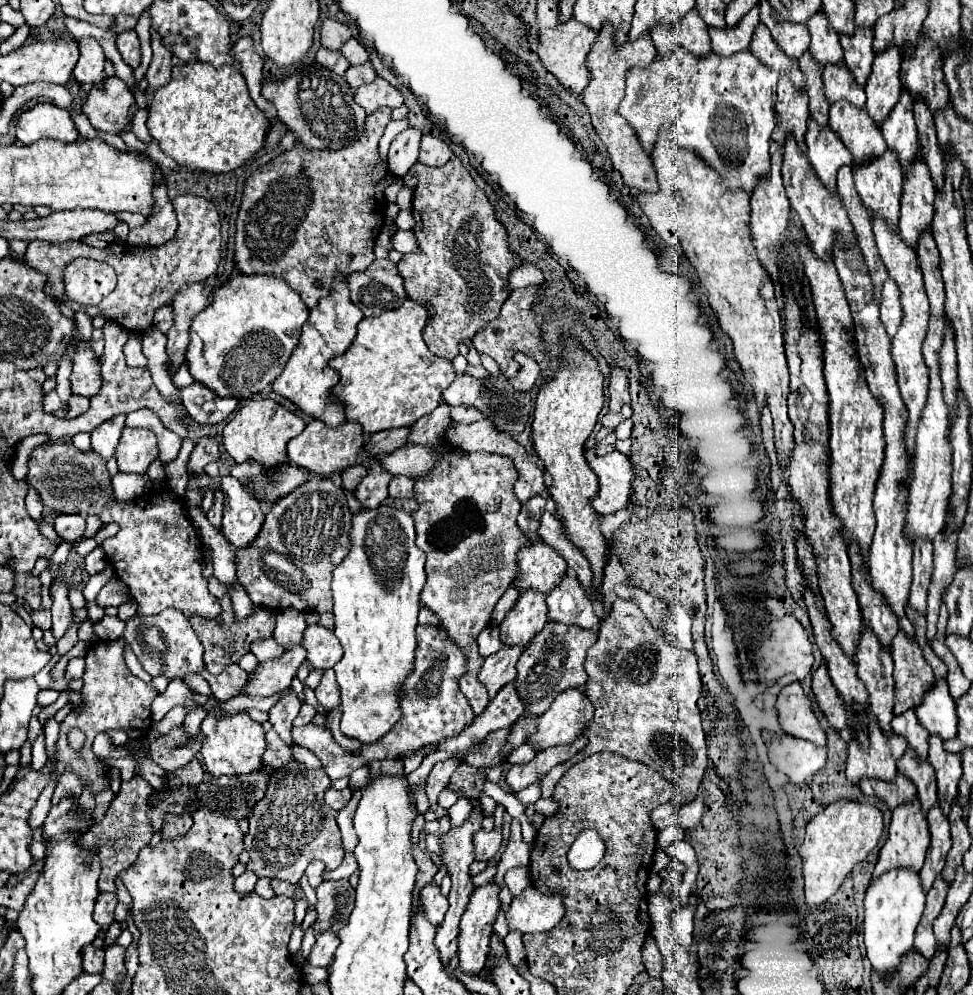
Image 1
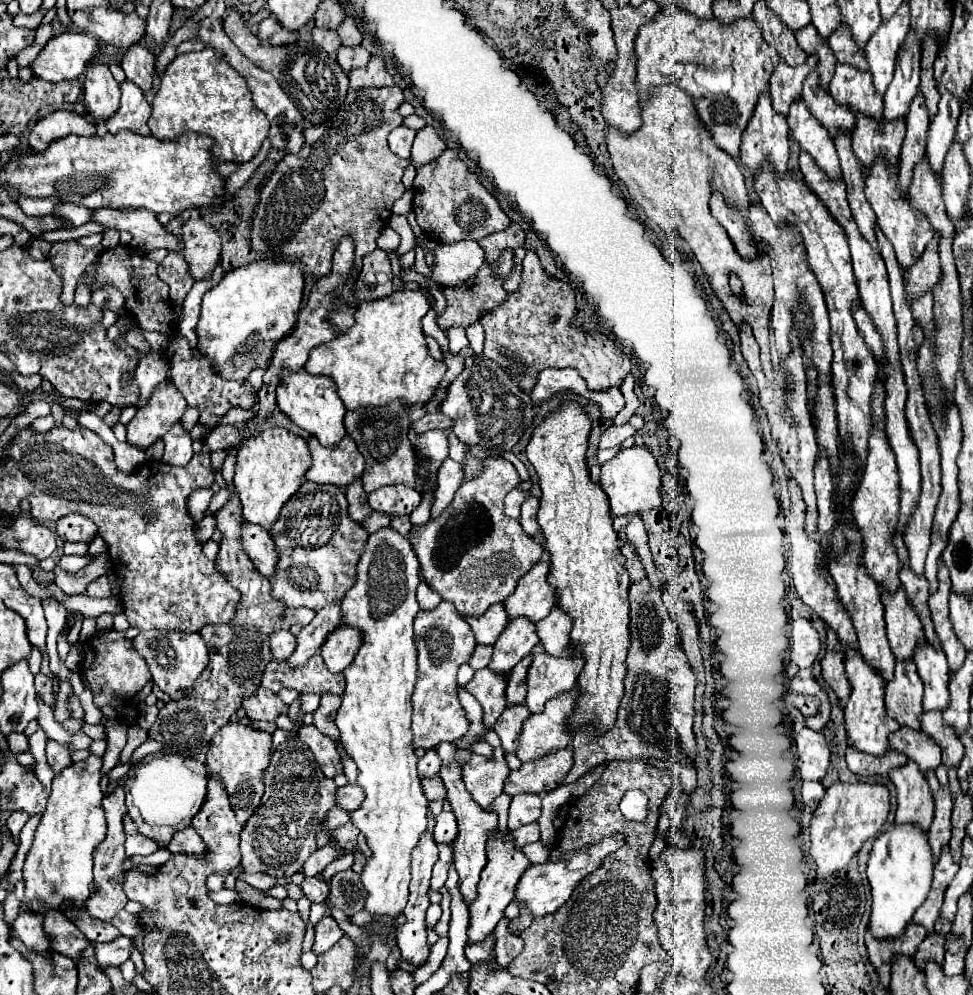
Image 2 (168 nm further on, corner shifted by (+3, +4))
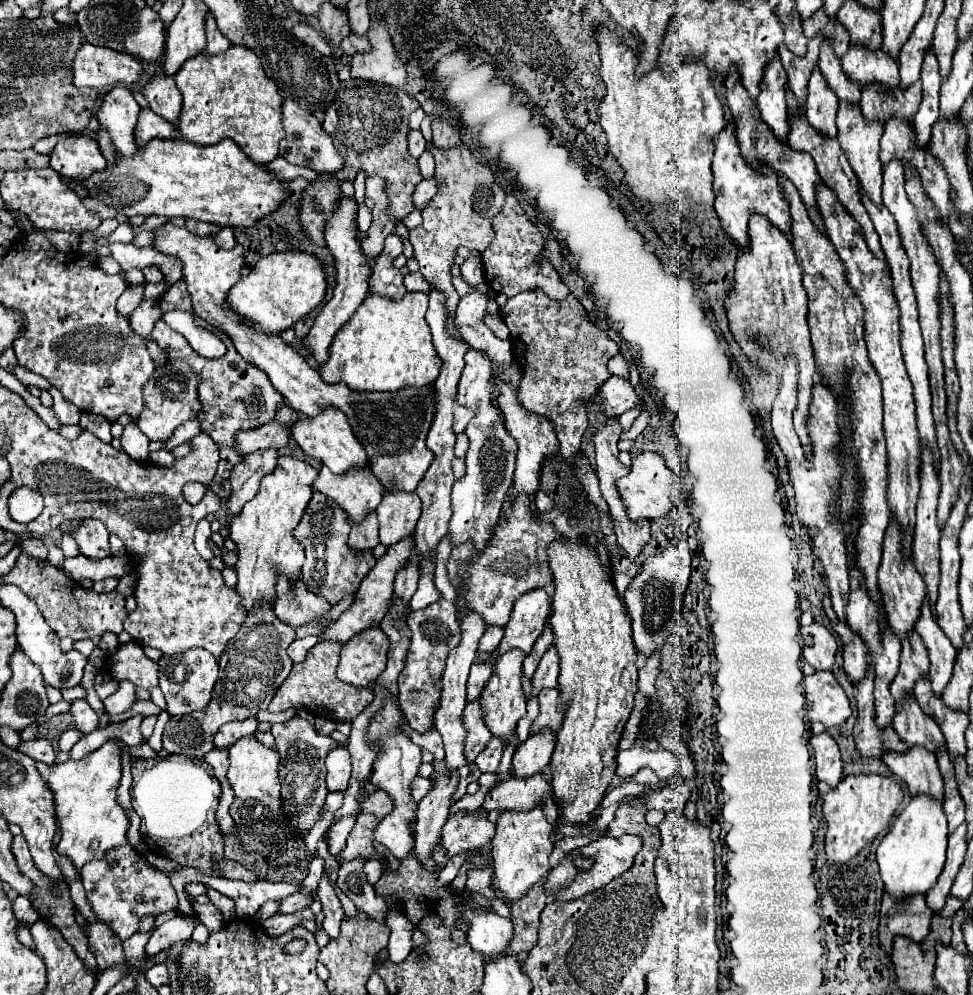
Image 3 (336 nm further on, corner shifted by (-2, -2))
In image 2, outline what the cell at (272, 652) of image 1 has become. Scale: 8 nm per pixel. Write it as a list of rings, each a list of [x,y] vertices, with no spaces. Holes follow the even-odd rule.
[[[276,631],[274,635],[270,635],[270,651],[274,655],[274,659],[284,661],[294,653],[296,647],[296,637],[290,631]]]

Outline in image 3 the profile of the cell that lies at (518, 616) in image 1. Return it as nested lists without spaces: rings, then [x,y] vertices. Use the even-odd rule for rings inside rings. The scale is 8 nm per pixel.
[[[511,649],[505,655],[501,655],[493,669],[493,675],[489,677],[489,681],[481,693],[481,705],[485,709],[487,727],[491,729],[491,733],[495,737],[501,737],[505,743],[515,739],[515,725],[525,715],[527,699],[523,695],[523,685],[521,685],[523,659],[525,659],[525,653],[521,649]]]

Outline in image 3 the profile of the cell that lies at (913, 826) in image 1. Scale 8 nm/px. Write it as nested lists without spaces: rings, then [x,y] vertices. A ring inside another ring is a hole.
[[[911,747],[907,753],[887,753],[887,757],[883,757],[883,763],[891,769],[893,775],[907,783],[911,797],[943,797],[943,779],[933,753],[927,753],[919,747]]]

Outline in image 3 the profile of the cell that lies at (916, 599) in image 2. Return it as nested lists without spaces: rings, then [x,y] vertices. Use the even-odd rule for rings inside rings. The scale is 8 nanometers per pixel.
[[[923,461],[923,469],[921,469],[921,495],[917,501],[917,523],[915,523],[915,537],[913,537],[913,565],[917,569],[917,573],[923,577],[925,585],[927,585],[927,599],[931,609],[935,609],[935,601],[937,601],[937,585],[939,585],[939,537],[941,531],[937,527],[935,521],[935,511],[937,511],[937,497],[939,497],[939,481],[933,469],[933,461]]]

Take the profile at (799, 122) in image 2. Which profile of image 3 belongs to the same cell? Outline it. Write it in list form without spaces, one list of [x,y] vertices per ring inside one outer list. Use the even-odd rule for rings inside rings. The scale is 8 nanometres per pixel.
[[[819,69],[813,71],[809,79],[809,97],[805,105],[805,117],[811,127],[815,127],[823,137],[835,139],[835,113],[837,113],[837,101],[835,93],[827,89],[827,83],[823,81],[823,75]]]

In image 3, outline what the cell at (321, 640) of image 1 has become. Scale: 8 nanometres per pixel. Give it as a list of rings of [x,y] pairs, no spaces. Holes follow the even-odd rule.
[[[379,627],[357,633],[341,647],[337,665],[339,679],[355,687],[369,687],[387,665],[387,649],[389,639]]]

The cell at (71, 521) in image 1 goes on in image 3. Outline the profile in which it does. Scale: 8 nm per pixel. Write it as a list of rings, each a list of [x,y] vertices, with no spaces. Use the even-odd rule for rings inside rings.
[[[83,519],[77,527],[69,529],[67,535],[71,535],[77,541],[79,551],[85,557],[103,559],[111,555],[107,527],[99,519]]]

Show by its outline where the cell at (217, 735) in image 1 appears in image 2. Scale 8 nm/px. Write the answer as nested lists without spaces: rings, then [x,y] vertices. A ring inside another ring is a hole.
[[[228,723],[212,741],[206,755],[206,765],[212,773],[216,773],[228,791],[230,805],[236,813],[240,825],[244,825],[254,809],[258,807],[262,793],[264,793],[264,773],[272,757],[272,735],[264,731],[254,731],[242,723]]]

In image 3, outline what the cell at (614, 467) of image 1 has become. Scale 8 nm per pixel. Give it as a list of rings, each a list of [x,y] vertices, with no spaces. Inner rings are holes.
[[[645,451],[637,457],[631,459],[629,465],[629,473],[621,479],[615,481],[617,491],[621,495],[621,501],[625,505],[625,513],[629,519],[657,519],[657,517],[665,517],[671,509],[671,487],[675,481],[675,473],[665,465],[665,461],[661,459],[661,455],[653,453],[653,451]]]

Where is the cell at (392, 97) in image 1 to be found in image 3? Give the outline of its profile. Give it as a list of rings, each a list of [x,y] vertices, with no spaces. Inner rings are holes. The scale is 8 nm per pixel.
[[[375,19],[367,37],[371,41],[371,53],[355,55],[351,59],[351,77],[389,85],[395,89],[405,89],[407,85],[405,67],[397,51],[393,49],[387,25],[381,19]]]

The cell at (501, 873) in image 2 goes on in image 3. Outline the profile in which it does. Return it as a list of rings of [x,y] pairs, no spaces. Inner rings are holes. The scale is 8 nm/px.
[[[531,809],[531,813],[505,811],[499,815],[499,821],[495,825],[495,837],[489,845],[493,855],[493,887],[503,895],[507,903],[521,899],[551,869],[551,831],[553,825],[545,819],[541,809]]]

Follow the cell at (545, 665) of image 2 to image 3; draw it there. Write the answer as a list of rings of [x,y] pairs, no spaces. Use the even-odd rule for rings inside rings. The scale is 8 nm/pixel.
[[[541,689],[537,695],[539,701],[539,717],[533,721],[531,733],[537,733],[543,727],[551,727],[557,731],[561,727],[561,721],[565,717],[563,711],[559,711],[559,701],[561,701],[561,689]]]

